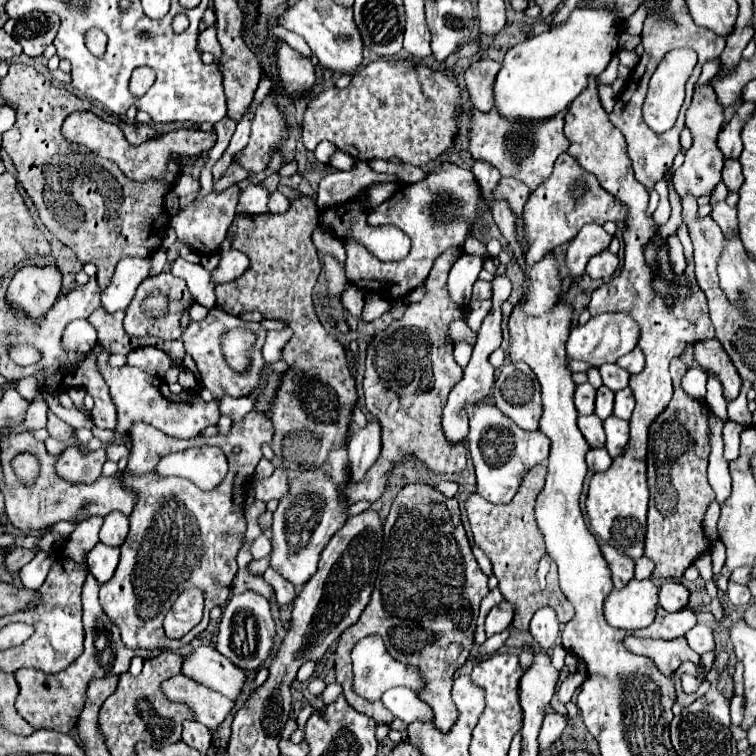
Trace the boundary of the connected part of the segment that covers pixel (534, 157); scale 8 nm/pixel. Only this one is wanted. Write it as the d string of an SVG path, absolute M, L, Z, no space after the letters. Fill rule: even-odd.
M495 108L491 112L473 112L473 128L471 128L471 154L475 160L485 160L493 164L501 176L511 176L521 180L529 190L535 190L541 182L545 182L559 154L567 152L569 140L563 134L563 116L565 112L555 114L549 120L507 120Z

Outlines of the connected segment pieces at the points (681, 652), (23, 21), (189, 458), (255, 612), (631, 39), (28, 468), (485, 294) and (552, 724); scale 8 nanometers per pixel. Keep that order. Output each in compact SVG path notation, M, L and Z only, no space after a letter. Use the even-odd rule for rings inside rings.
M627 636L625 640L625 648L629 648L635 654L647 656L651 658L659 672L663 672L665 676L673 676L679 666L683 666L685 662L695 664L697 674L701 680L705 680L705 666L703 660L697 652L693 652L687 644L685 638L679 640L671 640L671 642L663 642L663 640L651 640L651 638L637 638L637 636Z
M49 12L29 14L23 18L9 18L3 30L23 46L23 54L35 58L43 54L43 50L55 40L59 30L59 16L55 12Z
M213 446L189 448L165 456L157 464L155 474L161 477L181 476L191 480L201 490L208 491L221 484L223 476L227 474L227 460L223 452Z
M245 592L241 596L231 596L227 606L223 608L223 616L219 622L219 634L217 634L217 650L227 656L237 668L241 670L259 670L263 662L269 658L275 642L275 620L271 614L271 604L263 596L255 592ZM253 622L255 630L255 640L249 640L247 636L247 624Z
M622 33L619 40L618 49L634 50L641 43L641 36Z
M31 454L17 456L17 458L15 458L15 464L13 464L13 468L15 468L17 476L19 476L19 478L23 478L23 484L27 482L29 486L31 486L31 482L35 480L35 476L37 476L37 470L39 470L39 466L37 466L37 460L35 460L35 456L31 456Z
M478 279L473 286L473 300L488 300L492 297L492 282Z
M553 712L553 714L545 716L545 722L543 722L543 728L541 728L541 734L539 734L539 748L541 750L549 748L561 736L561 732L567 726L565 720L567 718L563 714L559 714L559 712Z

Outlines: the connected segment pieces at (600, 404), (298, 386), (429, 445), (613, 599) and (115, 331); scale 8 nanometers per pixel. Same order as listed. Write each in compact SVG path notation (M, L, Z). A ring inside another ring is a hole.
M601 386L601 388L597 390L595 414L597 414L601 420L605 420L605 418L609 418L609 416L613 414L613 398L615 398L615 394L613 394L607 386Z
M307 196L293 200L291 208L285 214L259 214L259 216L243 216L235 220L229 228L229 236L233 238L233 248L241 250L251 264L243 276L227 284L217 284L215 288L217 306L223 310L257 310L261 314L267 314L267 318L283 318L289 326L293 326L293 338L283 348L281 358L291 366L297 364L297 368L295 372L289 370L283 374L283 382L277 392L277 398L267 414L275 426L275 436L271 446L275 456L289 470L297 470L297 472L323 464L323 460L333 448L341 448L345 444L347 430L351 424L351 410L357 404L355 378L353 378L349 360L345 356L345 350L321 326L317 310L313 306L313 288L321 272L321 262L311 242L311 234L319 226L317 220L319 220L319 210L315 206L315 200Z
M449 248L435 260L425 282L425 296L407 306L405 316L393 320L367 346L363 394L367 410L383 424L383 450L379 460L367 470L361 482L353 482L341 494L343 500L375 502L387 484L387 474L399 464L415 458L433 474L463 472L467 450L463 444L447 444L441 428L443 404L451 388L459 382L459 364L453 360L453 340L447 334L449 324L465 318L467 306L459 306L449 298L447 274L453 262L463 254L461 248Z
M631 580L625 588L613 590L605 600L605 618L621 630L647 628L655 620L657 586L653 580Z
M98 308L87 319L95 330L99 332L99 340L97 344L93 346L93 352L99 354L103 348L107 348L107 352L111 354L125 354L125 352L131 352L139 346L157 346L157 348L163 348L163 342L159 338L129 338L125 332L123 332L123 319L125 312L117 311L113 314L109 314Z

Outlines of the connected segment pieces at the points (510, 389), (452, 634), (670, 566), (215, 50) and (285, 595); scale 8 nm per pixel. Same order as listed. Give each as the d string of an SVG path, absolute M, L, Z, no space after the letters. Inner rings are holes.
M507 362L493 386L495 404L523 430L537 430L541 418L541 388L523 362Z
M427 484L405 486L397 494L383 530L385 546L373 596L359 622L347 628L337 642L337 682L343 686L347 702L361 714L373 718L377 724L391 724L395 720L381 700L363 700L353 690L351 650L361 638L377 634L383 638L395 660L411 664L421 672L425 686L417 698L433 708L435 728L439 732L449 732L451 724L459 718L451 700L453 674L465 664L473 648L479 602L489 592L487 576L471 552L471 544L461 524L457 498L445 498L439 490Z
M681 358L671 362L675 394L649 428L647 480L651 500L647 516L647 558L655 562L653 578L665 580L679 580L683 572L711 548L711 540L703 530L705 512L715 500L715 492L707 482L707 458L711 452L709 412L703 400L695 400L683 390L681 378L685 372L687 366Z
M207 28L207 30L203 30L203 32L199 34L199 46L201 46L201 52L211 52L211 54L215 56L215 64L219 66L223 50L221 50L221 46L219 46L219 42L217 42L215 28Z
M267 568L265 574L263 574L263 578L265 578L265 582L269 582L273 586L275 600L277 600L279 606L285 606L285 604L293 602L293 598L295 598L295 586L291 582L287 582L277 570Z

